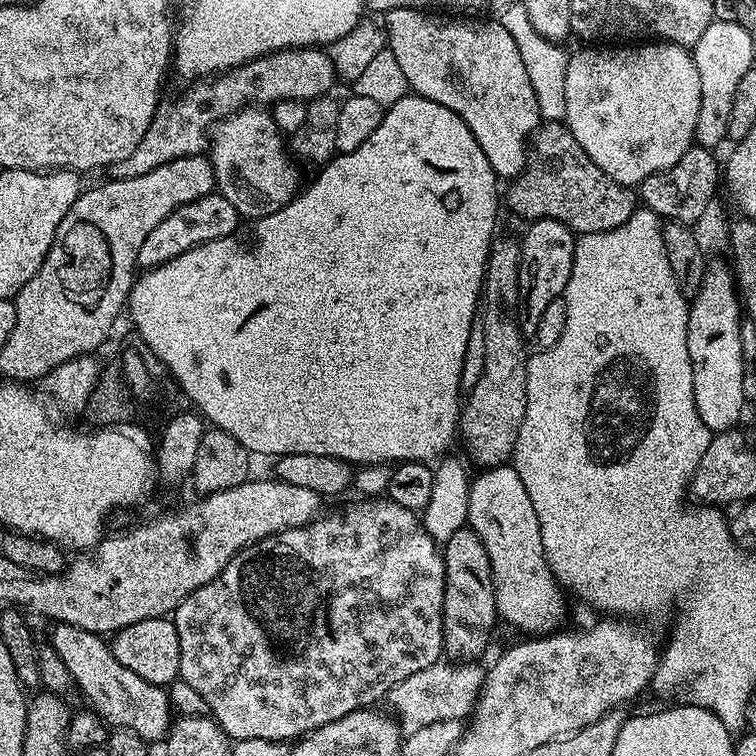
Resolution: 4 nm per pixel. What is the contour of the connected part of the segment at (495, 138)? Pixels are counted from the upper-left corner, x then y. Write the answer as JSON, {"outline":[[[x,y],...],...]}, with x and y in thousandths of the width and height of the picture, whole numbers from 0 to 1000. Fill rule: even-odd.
{"outline":[[[553,11],[516,13],[507,22],[508,29],[505,28],[505,37],[511,44],[511,61],[521,71],[521,77],[526,77],[526,87],[532,87],[532,98],[537,98],[537,108],[549,126],[558,127],[563,132],[573,132],[595,146],[601,146],[601,151],[606,151],[611,156],[611,161],[616,161],[616,167],[622,167],[622,177],[627,177],[627,183],[632,183],[632,193],[638,193],[638,204],[643,204],[643,209],[648,214],[651,224],[655,225],[657,234],[667,235],[667,233],[672,233],[671,235],[681,235],[687,233],[694,220],[698,218],[701,187],[717,160],[712,146],[709,120],[701,108],[701,98],[696,93],[696,82],[690,82],[690,71],[685,66],[685,56],[680,56],[680,50],[675,50],[675,40],[669,40],[669,34],[664,34],[660,25],[656,24],[587,24],[593,26],[581,26],[577,21],[581,20]]]}

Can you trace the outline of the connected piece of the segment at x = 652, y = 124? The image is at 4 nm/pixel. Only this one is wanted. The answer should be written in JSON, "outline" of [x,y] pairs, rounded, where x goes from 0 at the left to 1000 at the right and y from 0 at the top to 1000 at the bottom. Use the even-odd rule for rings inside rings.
{"outline":[[[841,56],[837,58],[841,58],[837,63],[772,61],[769,69],[758,67],[753,73],[749,87],[749,151],[745,163],[750,164],[754,177],[765,183],[765,193],[770,193],[775,204],[780,204],[780,209],[807,237],[819,243],[844,246],[851,238],[860,235],[860,230],[870,230],[892,220],[892,214],[897,214],[897,209],[902,209],[902,204],[907,204],[907,198],[917,194],[921,184],[923,140],[929,130],[929,108],[923,108],[923,87],[918,87],[918,77],[911,65],[882,56]]]}

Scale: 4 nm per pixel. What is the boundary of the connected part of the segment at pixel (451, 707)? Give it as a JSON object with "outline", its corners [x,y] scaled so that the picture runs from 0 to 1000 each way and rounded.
{"outline":[[[578,876],[515,910],[511,926],[524,935],[521,947],[530,970],[541,974],[548,966],[558,966],[558,960],[569,960],[573,955],[612,954],[623,948],[643,893],[635,881],[630,876]]]}

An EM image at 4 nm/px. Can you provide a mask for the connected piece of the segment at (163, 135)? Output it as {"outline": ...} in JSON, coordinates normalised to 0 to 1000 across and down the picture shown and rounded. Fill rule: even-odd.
{"outline":[[[427,62],[386,63],[370,69],[351,70],[331,83],[307,90],[279,106],[258,107],[233,140],[235,151],[217,138],[208,142],[200,167],[183,190],[177,204],[148,220],[152,237],[187,234],[209,220],[238,208],[269,205],[278,190],[278,171],[304,149],[331,139],[360,140],[372,132],[411,135],[435,126],[447,110],[443,85]],[[164,222],[164,228],[159,228]]]}

